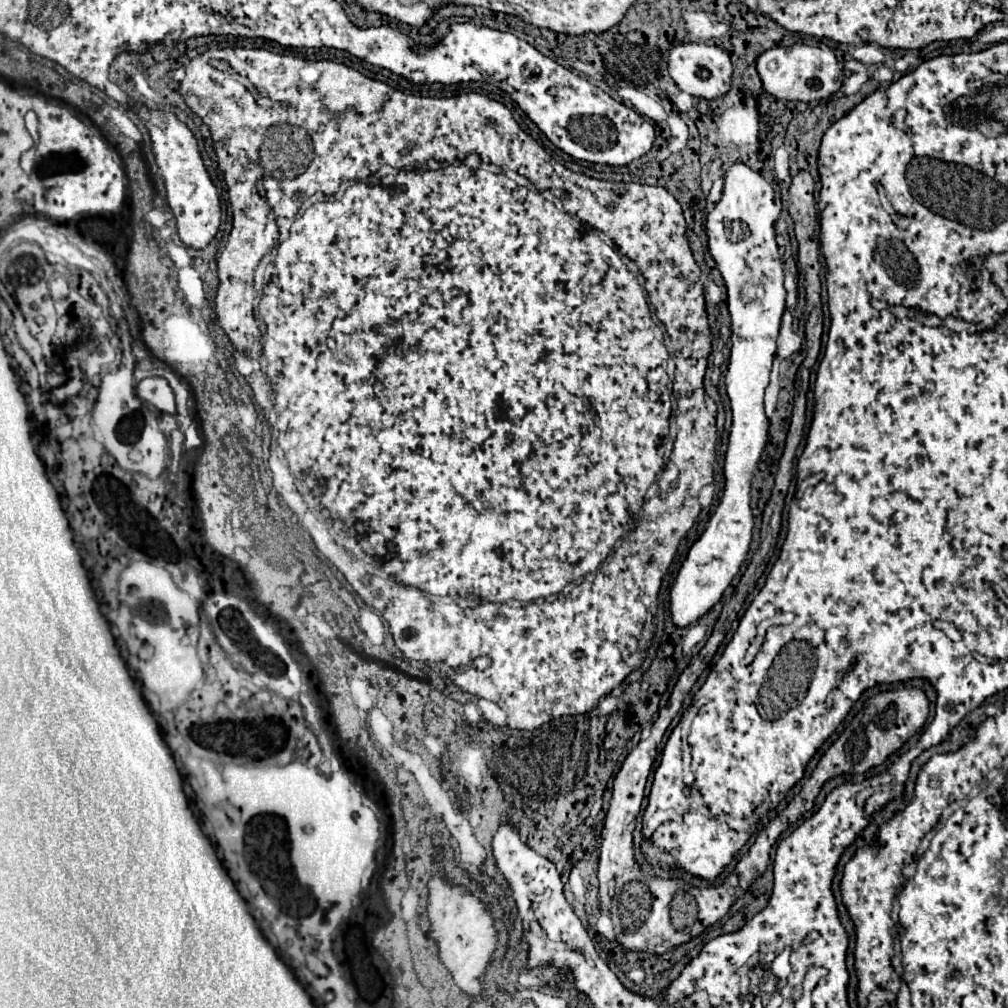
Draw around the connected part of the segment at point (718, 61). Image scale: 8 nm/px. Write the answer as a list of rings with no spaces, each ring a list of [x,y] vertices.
[[[684,43],[672,47],[668,53],[668,73],[684,93],[702,99],[718,99],[726,95],[732,85],[730,55],[720,47],[704,45],[704,43]]]

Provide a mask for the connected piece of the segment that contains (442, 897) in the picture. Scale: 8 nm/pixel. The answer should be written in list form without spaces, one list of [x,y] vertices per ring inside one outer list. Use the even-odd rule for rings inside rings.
[[[442,875],[434,877],[428,883],[428,887],[430,887],[428,915],[432,921],[432,937],[436,939],[440,949],[440,959],[464,993],[472,997],[482,995],[478,977],[486,973],[486,965],[496,949],[496,931],[492,927],[492,915],[480,899],[468,895],[460,887],[450,887]]]

